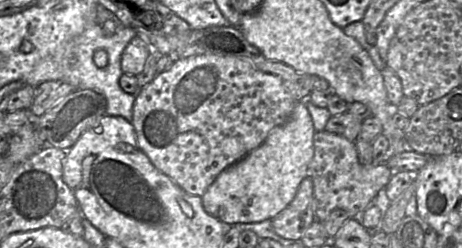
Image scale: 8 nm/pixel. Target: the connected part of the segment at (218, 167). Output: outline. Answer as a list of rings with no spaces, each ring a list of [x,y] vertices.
[[[213,54],[196,55],[175,60],[170,69],[159,73],[149,84],[139,90],[133,106],[131,123],[136,132],[139,148],[148,156],[152,164],[187,193],[202,197],[220,172],[257,148],[274,127],[283,124],[291,116],[296,103],[297,101],[280,77],[257,69],[246,57]]]

